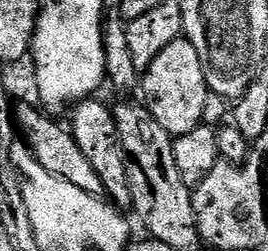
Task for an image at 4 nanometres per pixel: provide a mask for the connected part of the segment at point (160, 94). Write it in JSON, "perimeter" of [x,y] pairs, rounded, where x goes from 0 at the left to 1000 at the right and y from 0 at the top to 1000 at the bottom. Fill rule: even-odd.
{"perimeter":[[[679,155],[627,179],[578,235],[578,251],[563,251],[563,267],[537,279],[519,355],[522,367],[541,367],[537,418],[556,430],[563,458],[578,458],[578,474],[593,474],[593,506],[608,506],[608,522],[623,522],[634,546],[657,554],[698,538],[698,522],[728,522],[728,506],[754,494],[757,410],[784,371],[780,335],[765,327],[765,287],[757,251],[743,235],[743,203],[728,203],[728,187],[705,163]]]}

